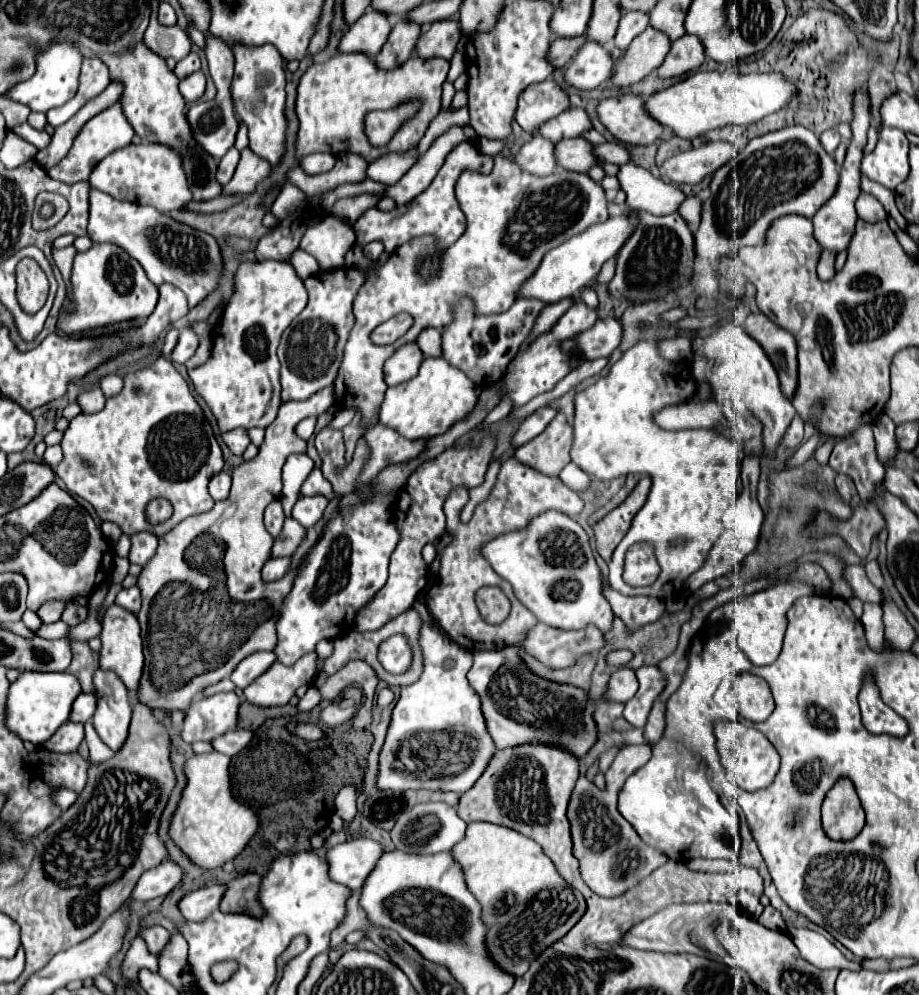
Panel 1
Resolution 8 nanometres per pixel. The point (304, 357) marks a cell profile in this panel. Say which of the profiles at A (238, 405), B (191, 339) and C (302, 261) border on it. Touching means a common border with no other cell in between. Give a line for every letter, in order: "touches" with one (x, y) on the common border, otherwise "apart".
A: touches (281, 337)
B: apart
C: touches (311, 275)

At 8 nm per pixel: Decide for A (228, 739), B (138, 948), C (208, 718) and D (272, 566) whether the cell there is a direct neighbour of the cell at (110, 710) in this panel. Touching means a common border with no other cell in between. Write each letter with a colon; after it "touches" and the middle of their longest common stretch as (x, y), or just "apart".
A: apart
B: apart
C: apart
D: apart

